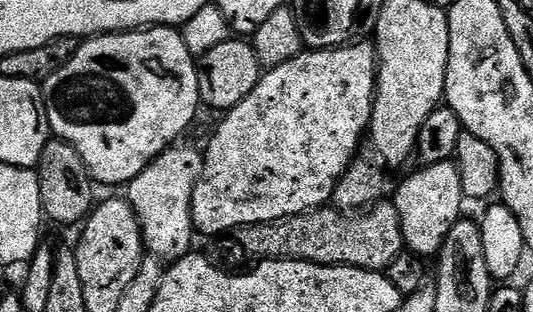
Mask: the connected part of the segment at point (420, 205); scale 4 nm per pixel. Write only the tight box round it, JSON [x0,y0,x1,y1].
[391,160,467,258]

